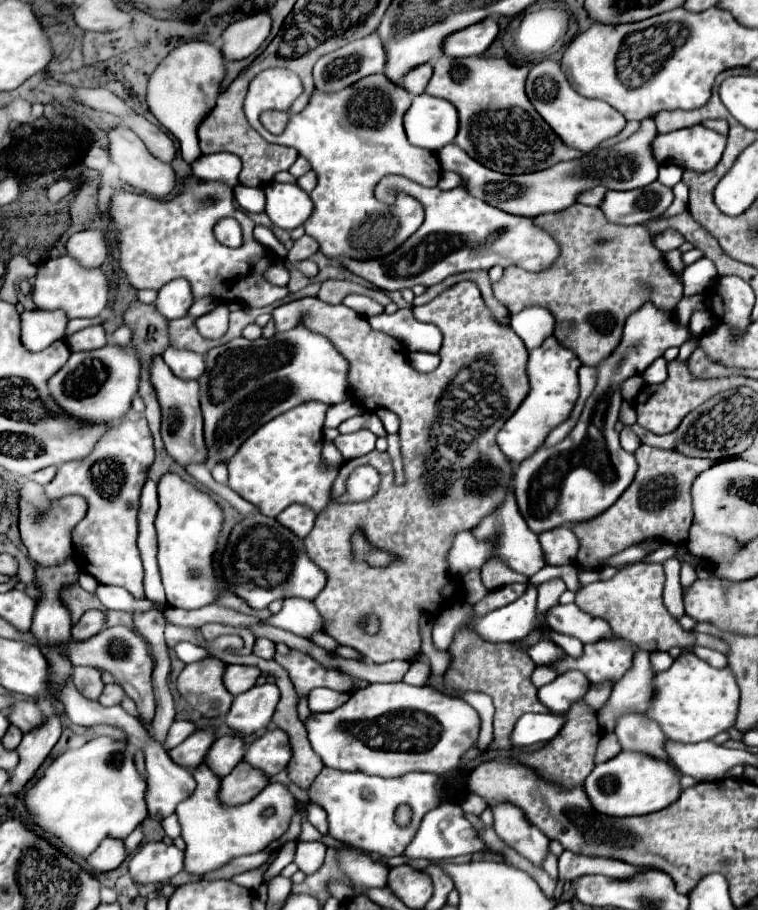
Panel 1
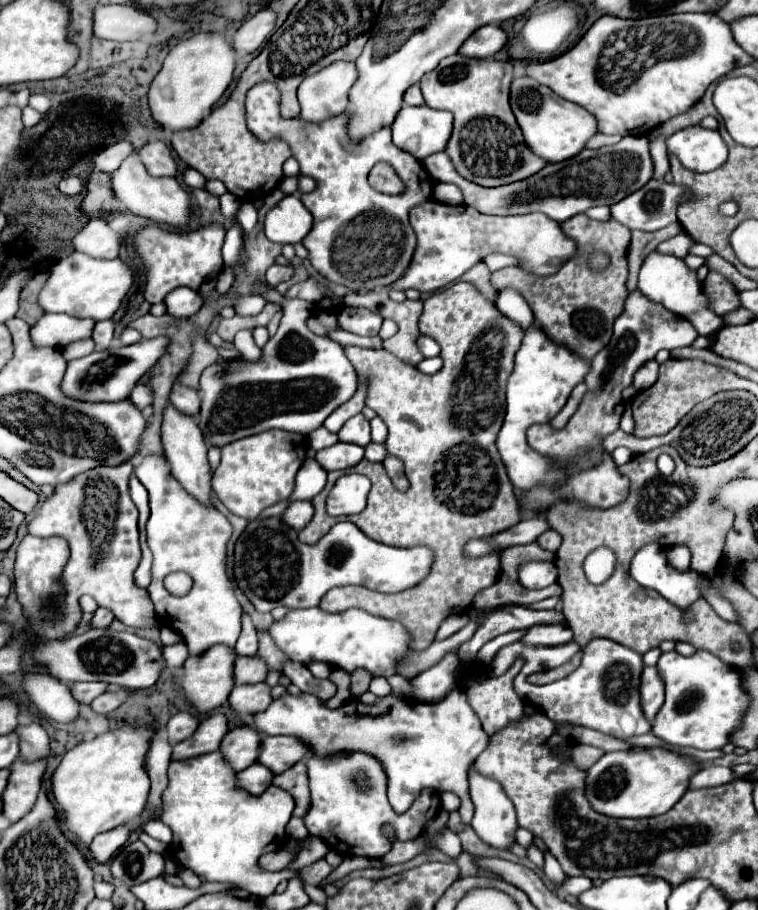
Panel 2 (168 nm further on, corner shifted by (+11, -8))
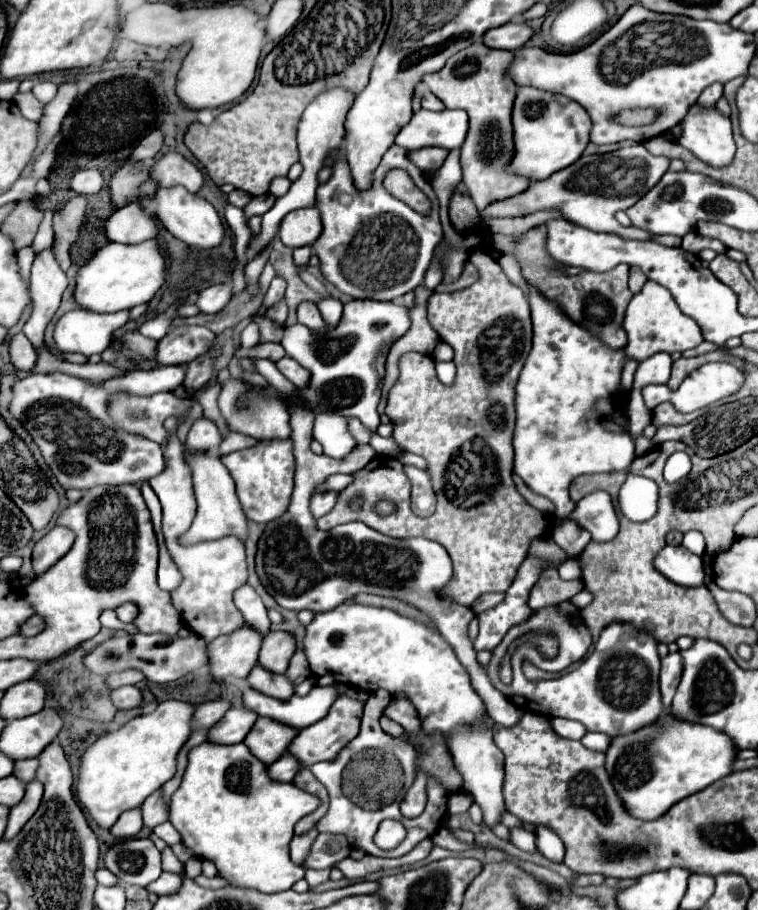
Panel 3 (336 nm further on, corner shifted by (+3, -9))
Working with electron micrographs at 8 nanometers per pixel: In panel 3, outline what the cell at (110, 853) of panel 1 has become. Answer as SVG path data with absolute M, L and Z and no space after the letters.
M136 808L136 810L126 810L124 814L120 814L120 818L116 820L116 824L112 826L112 834L118 838L118 840L124 840L124 838L134 838L142 828L142 810Z

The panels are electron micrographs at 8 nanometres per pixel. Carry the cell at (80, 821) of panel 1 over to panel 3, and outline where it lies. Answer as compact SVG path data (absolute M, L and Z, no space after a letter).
M164 700L158 704L158 708L150 714L142 714L138 718L132 718L122 728L108 732L100 736L82 756L80 764L80 780L78 780L78 802L86 808L86 812L102 826L112 828L112 824L118 820L118 816L124 810L140 808L142 802L154 794L166 780L170 780L176 774L176 756L180 748L186 744L188 736L192 734L192 714L196 706L182 700Z

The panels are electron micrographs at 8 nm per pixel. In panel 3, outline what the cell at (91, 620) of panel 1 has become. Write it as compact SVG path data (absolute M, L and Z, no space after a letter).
M132 602L122 604L122 606L116 610L116 614L118 614L118 618L120 618L122 622L134 622L134 618L136 618L136 614L138 614L138 606L132 604Z

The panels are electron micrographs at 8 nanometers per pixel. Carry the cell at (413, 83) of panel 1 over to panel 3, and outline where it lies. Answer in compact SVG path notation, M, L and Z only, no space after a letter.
M424 90L422 94L422 108L424 110L434 110L434 112L442 112L446 106L440 102L440 98L436 98L430 90Z

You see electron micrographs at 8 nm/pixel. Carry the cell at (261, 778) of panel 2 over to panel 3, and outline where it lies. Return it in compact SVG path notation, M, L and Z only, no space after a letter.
M284 754L282 758L278 758L278 760L268 768L268 772L270 772L270 778L272 778L272 780L292 782L294 776L296 776L296 772L298 772L300 768L302 768L302 766L300 766L300 762L298 762L296 756Z

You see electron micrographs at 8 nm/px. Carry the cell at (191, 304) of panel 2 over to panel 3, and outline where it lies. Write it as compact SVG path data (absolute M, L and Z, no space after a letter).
M216 284L198 292L196 306L206 314L214 314L220 312L230 302L230 298L232 298L232 284Z

